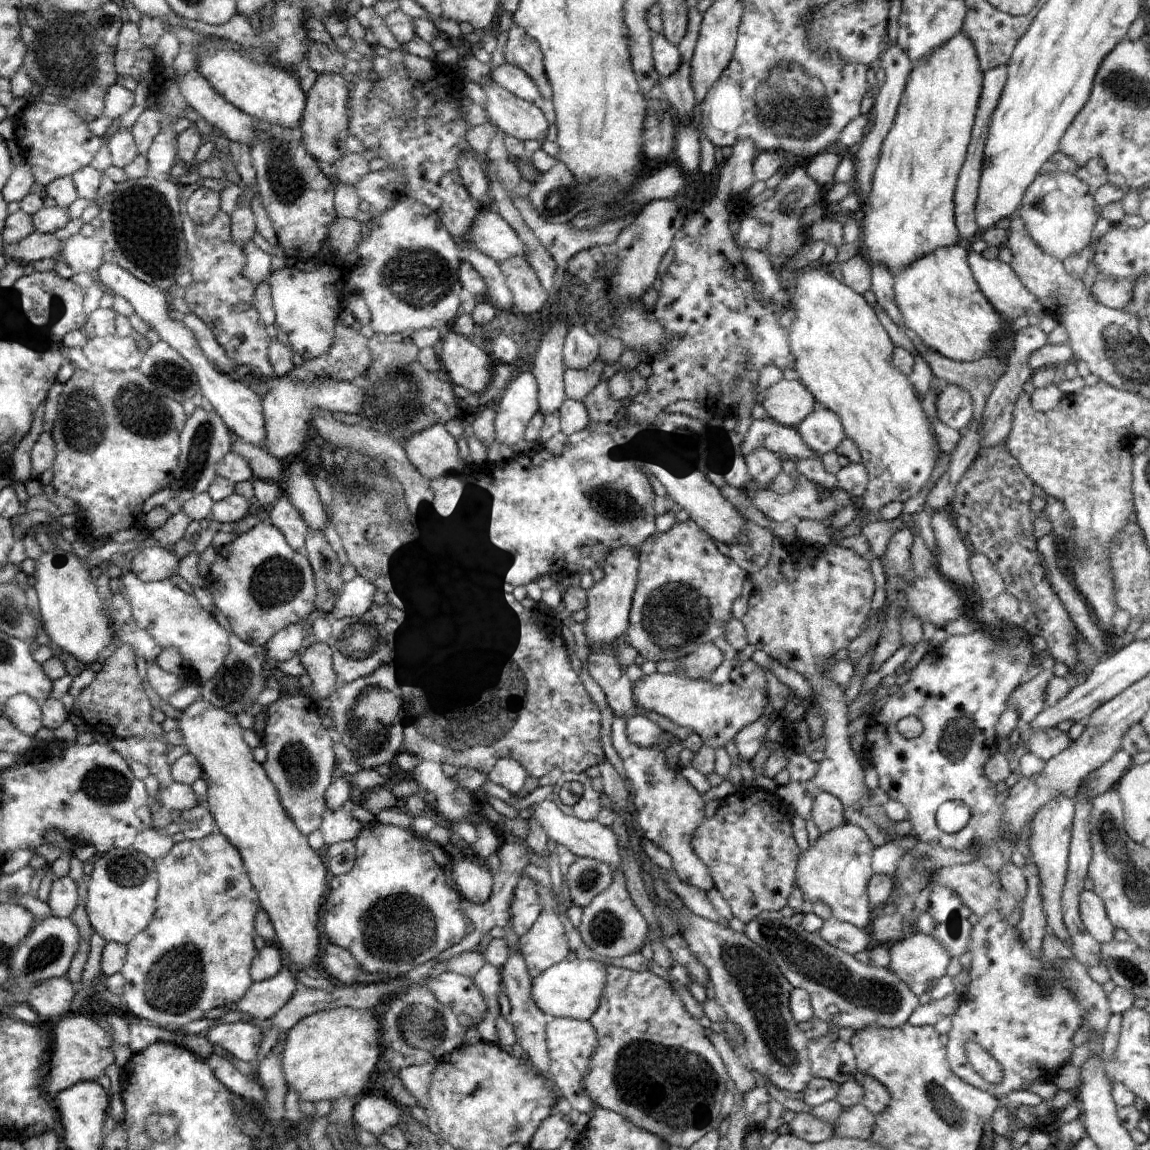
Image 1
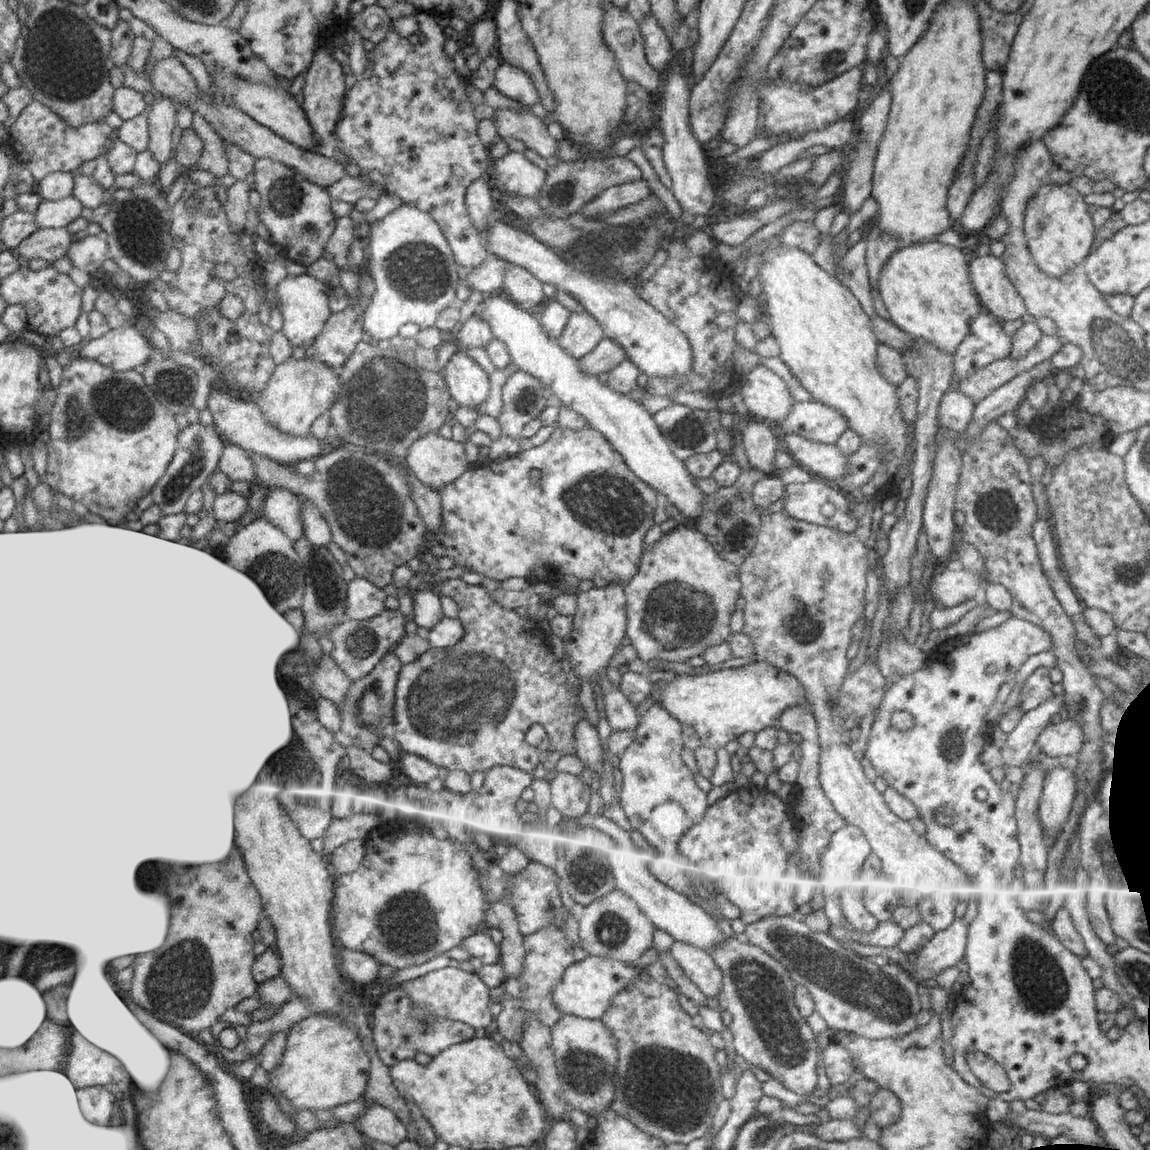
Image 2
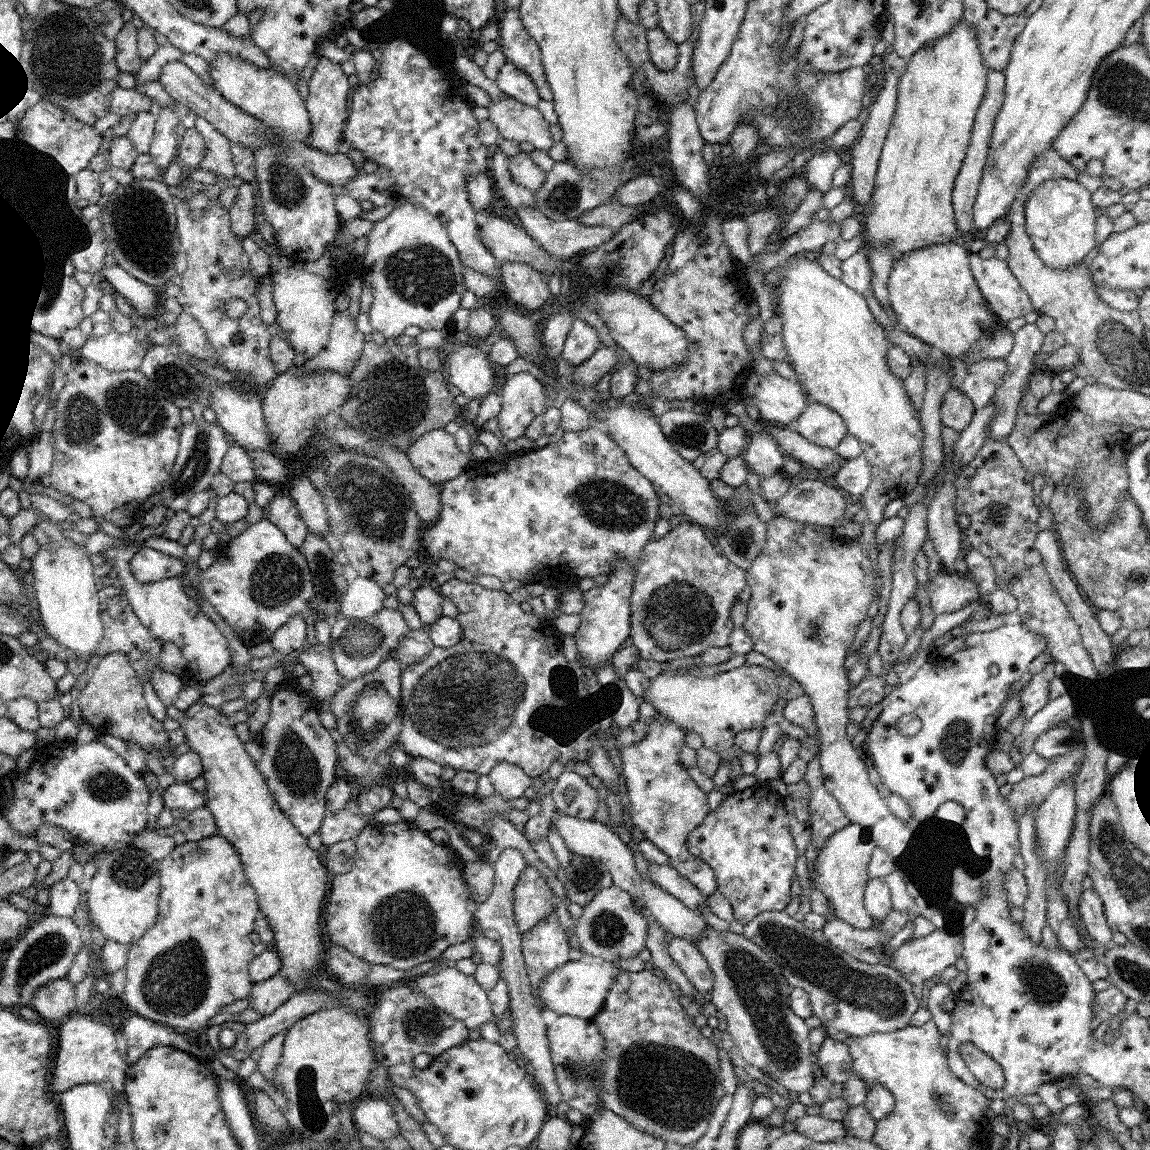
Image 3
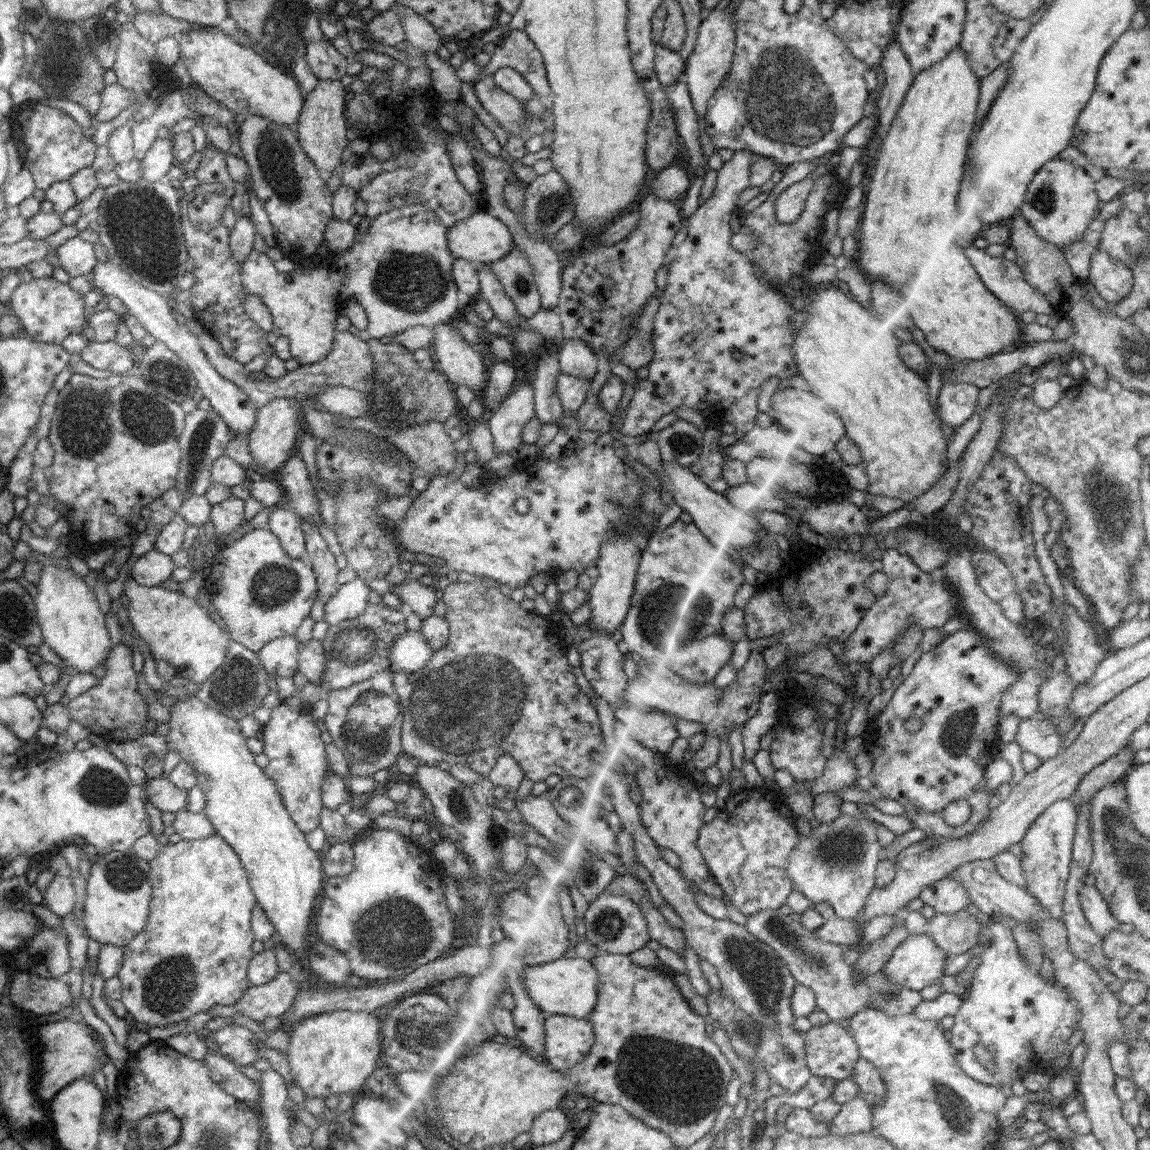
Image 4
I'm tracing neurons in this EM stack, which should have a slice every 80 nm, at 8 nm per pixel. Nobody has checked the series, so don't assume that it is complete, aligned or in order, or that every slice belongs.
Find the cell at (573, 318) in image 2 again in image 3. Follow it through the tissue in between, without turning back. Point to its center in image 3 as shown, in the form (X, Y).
(582, 342)

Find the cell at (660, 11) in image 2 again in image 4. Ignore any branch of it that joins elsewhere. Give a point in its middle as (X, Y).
(675, 33)

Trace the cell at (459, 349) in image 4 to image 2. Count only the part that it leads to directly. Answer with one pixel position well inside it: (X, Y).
(470, 386)

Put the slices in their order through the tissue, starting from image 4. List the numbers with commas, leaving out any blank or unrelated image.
4, 1, 3, 2

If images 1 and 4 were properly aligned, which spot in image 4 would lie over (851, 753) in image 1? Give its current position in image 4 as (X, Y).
(853, 749)

